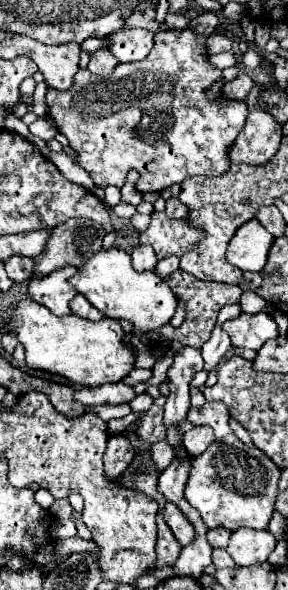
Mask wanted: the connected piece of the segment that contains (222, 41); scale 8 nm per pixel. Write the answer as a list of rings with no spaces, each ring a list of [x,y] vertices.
[[[210,34],[206,38],[206,46],[208,46],[208,52],[210,54],[220,54],[220,52],[226,52],[232,48],[232,42],[228,36],[224,34]]]

